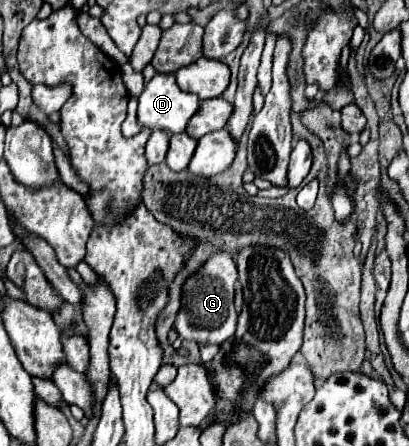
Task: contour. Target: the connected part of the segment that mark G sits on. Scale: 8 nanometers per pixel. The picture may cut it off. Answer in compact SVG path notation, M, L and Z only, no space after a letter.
M217 250L209 256L209 260L195 272L191 274L181 292L181 308L175 318L175 332L183 340L191 342L201 342L201 344L221 344L227 338L233 336L235 324L237 324L237 312L233 306L233 296L235 296L235 282L237 282L237 266L229 252Z

